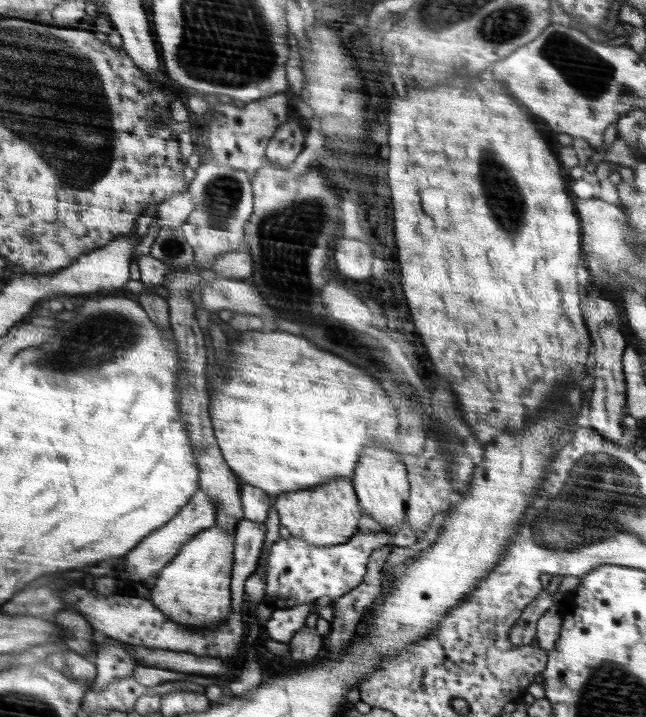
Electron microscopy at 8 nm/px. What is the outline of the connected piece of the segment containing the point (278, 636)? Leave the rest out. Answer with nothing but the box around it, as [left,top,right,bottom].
[265,596,331,644]

